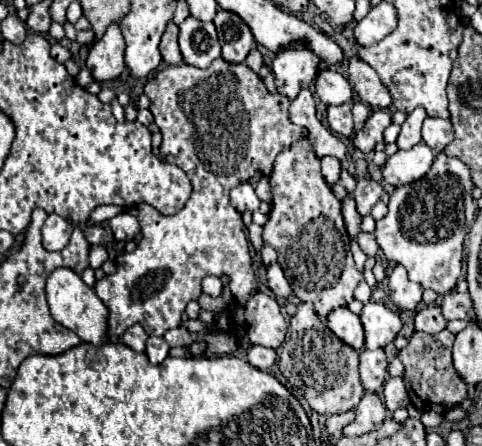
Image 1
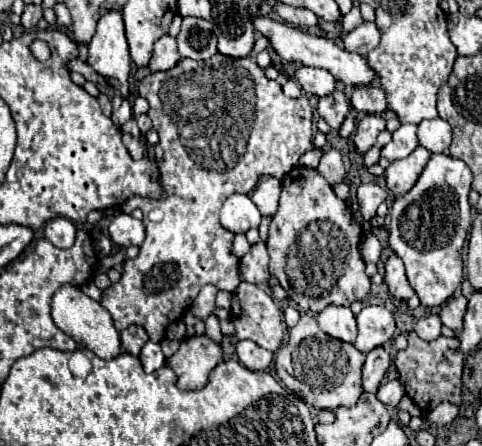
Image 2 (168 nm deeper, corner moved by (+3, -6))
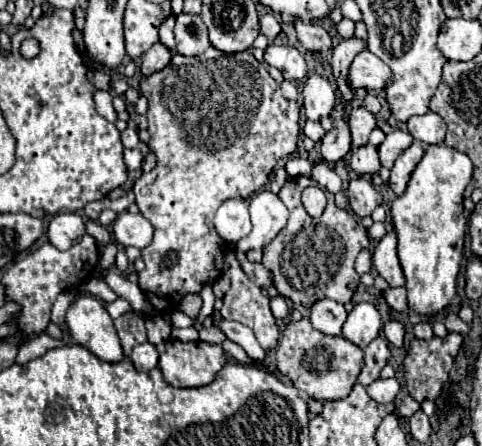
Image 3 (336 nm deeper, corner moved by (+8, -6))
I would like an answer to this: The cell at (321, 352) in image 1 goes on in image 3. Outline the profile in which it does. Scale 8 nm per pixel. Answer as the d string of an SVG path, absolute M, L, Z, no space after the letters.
M308 318L290 322L276 346L276 368L298 390L314 400L340 400L352 392L362 370L362 350L344 336L326 336L312 328Z

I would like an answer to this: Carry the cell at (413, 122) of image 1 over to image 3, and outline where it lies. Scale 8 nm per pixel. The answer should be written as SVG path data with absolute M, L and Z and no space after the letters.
M396 128L394 132L390 132L386 136L386 140L378 146L378 154L380 154L380 162L382 166L390 168L394 164L394 160L412 144L412 136L408 134L408 130L404 128Z

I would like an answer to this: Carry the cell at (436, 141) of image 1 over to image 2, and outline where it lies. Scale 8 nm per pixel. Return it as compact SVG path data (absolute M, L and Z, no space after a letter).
M443 118L423 120L419 124L419 144L429 152L445 152L451 144L451 126Z

